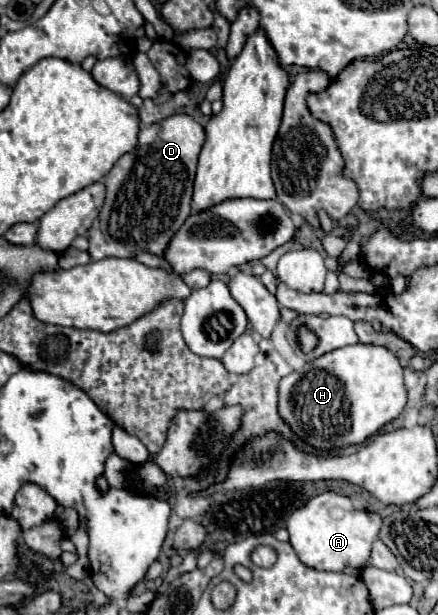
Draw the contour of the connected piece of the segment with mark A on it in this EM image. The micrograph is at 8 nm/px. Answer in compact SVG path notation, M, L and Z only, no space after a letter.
M325 491L311 497L303 507L295 509L287 519L289 543L297 557L313 569L343 571L345 567L361 569L371 557L371 545L377 539L381 517L373 511L357 509L347 495Z

